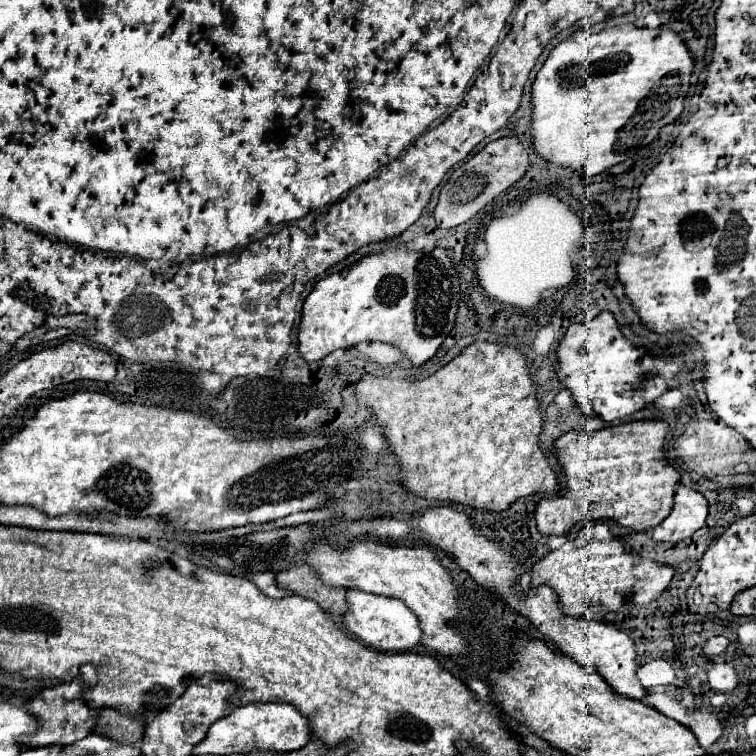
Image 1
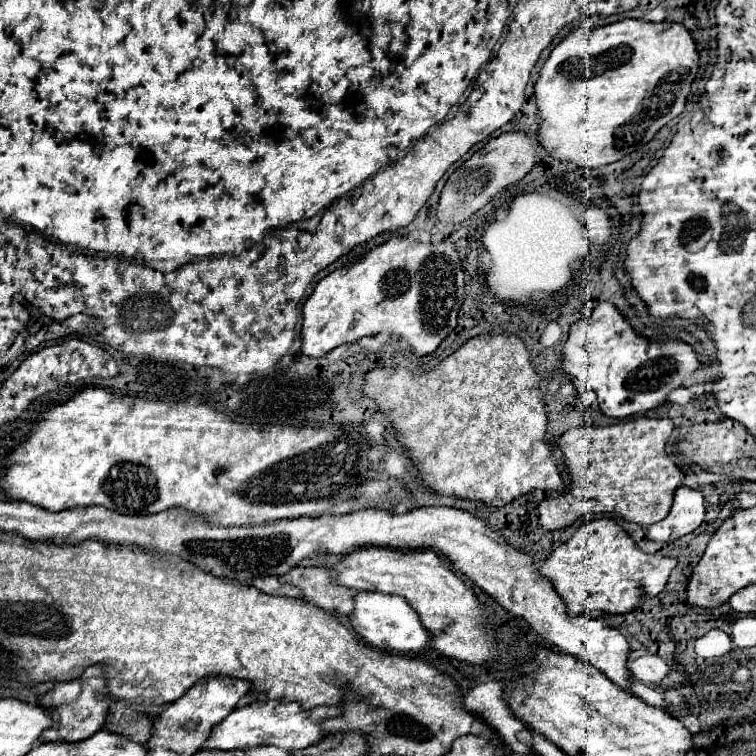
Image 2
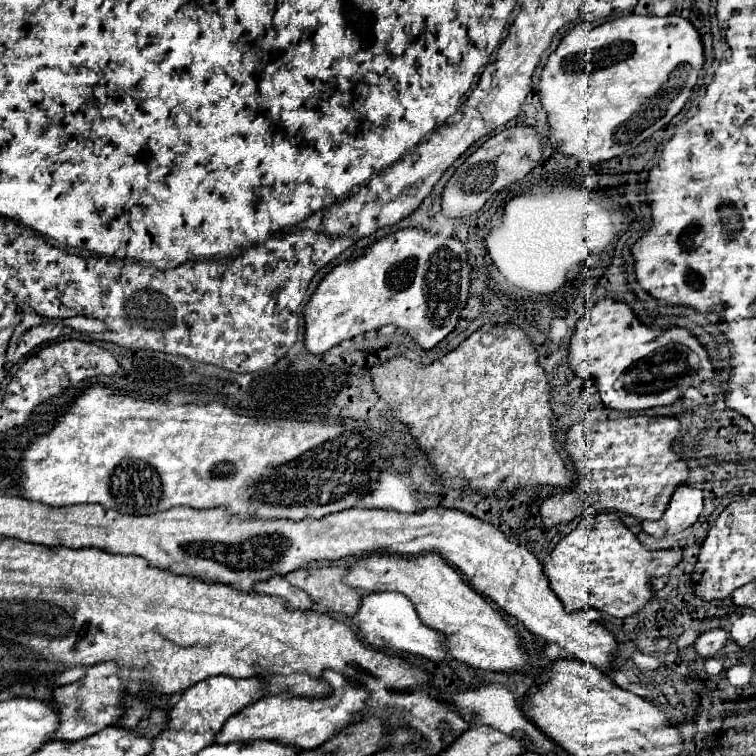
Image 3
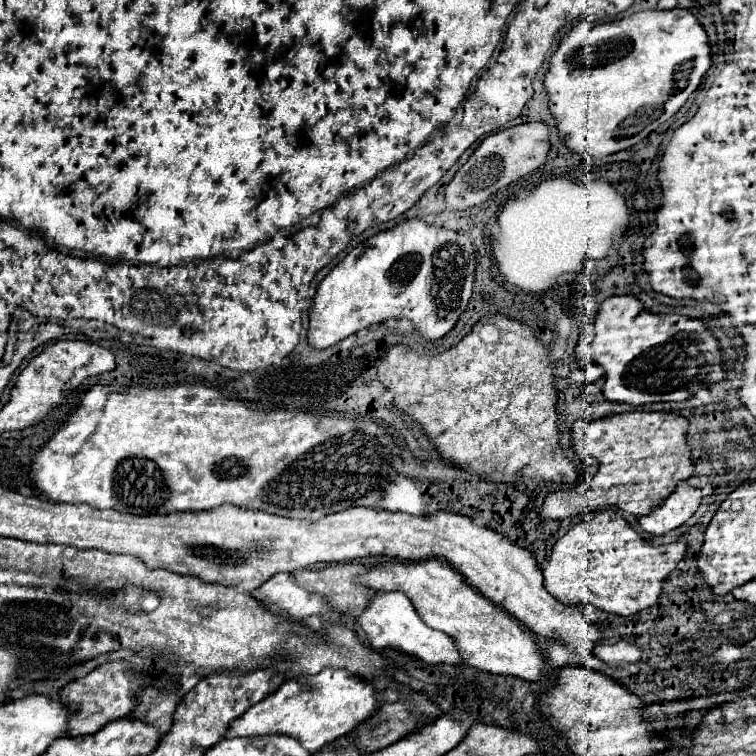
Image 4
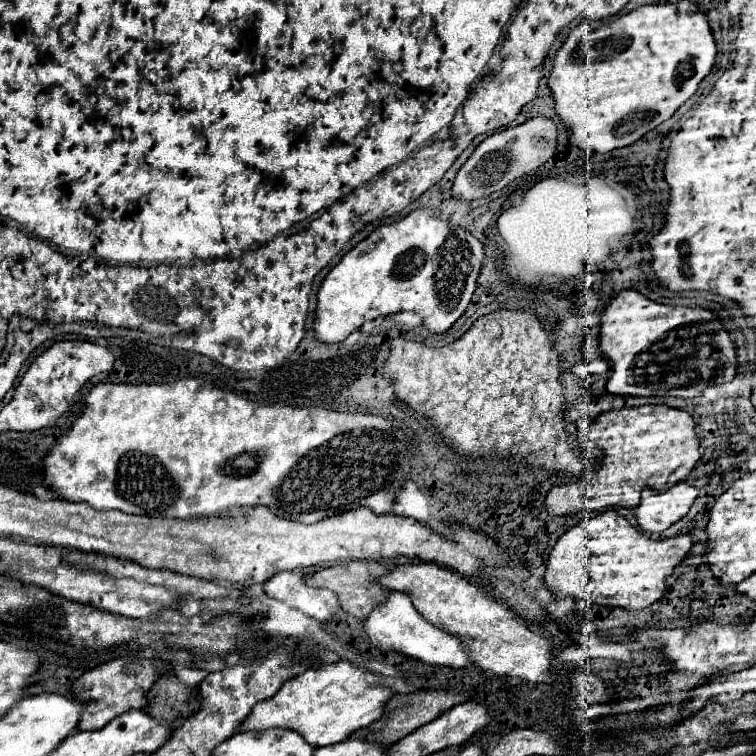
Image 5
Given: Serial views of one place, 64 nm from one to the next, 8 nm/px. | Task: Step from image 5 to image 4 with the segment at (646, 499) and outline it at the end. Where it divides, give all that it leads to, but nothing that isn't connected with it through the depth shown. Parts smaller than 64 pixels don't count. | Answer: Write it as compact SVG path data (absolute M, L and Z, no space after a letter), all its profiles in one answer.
M676 486L676 490L668 496L668 500L662 504L662 508L656 510L656 514L648 514L640 518L642 530L646 530L652 536L668 534L682 524L686 524L692 514L698 510L702 502L702 490L692 486Z

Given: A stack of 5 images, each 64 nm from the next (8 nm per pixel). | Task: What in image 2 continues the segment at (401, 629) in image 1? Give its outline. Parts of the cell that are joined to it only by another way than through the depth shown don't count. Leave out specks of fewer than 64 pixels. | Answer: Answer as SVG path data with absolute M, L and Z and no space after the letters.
M356 592L354 594L354 610L350 614L350 624L362 640L384 652L420 652L430 648L430 636L424 630L418 614L402 596L394 594L378 594L378 592Z

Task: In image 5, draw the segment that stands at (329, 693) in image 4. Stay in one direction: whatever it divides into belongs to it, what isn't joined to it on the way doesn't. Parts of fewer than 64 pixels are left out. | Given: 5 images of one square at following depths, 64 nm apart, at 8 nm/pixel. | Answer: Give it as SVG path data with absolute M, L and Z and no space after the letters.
M348 660L336 664L322 664L318 668L308 668L304 674L290 678L282 688L268 700L256 704L250 716L240 724L238 732L260 732L268 728L296 730L312 748L330 746L346 740L352 732L366 728L384 712L384 704L392 698L394 678L372 674Z

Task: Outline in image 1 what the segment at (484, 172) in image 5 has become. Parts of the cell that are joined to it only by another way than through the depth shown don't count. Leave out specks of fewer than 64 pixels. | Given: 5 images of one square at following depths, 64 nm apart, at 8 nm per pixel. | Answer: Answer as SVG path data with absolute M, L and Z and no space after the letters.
M508 136L486 144L486 148L482 148L468 162L464 162L460 168L454 170L448 184L440 190L440 200L434 210L436 224L440 228L456 228L468 222L480 208L490 204L500 192L518 182L524 176L528 164L530 164L528 148L518 138Z

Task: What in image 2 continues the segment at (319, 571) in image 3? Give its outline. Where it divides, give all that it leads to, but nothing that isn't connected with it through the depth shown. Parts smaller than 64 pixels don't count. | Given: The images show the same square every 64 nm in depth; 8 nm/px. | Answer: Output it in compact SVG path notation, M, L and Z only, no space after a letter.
M296 566L290 572L278 576L282 584L290 584L302 590L304 598L316 606L320 606L326 612L332 614L344 614L348 616L354 606L354 592L332 584L330 582L330 572L326 568L306 568L306 566Z

